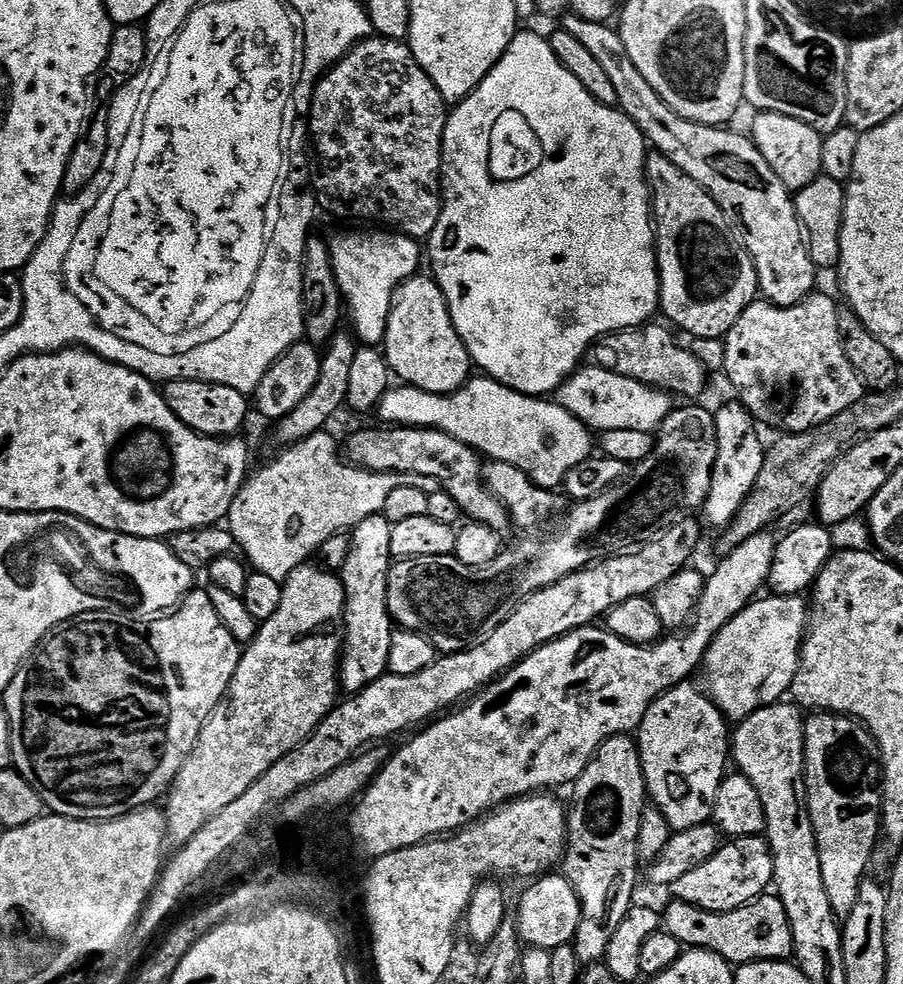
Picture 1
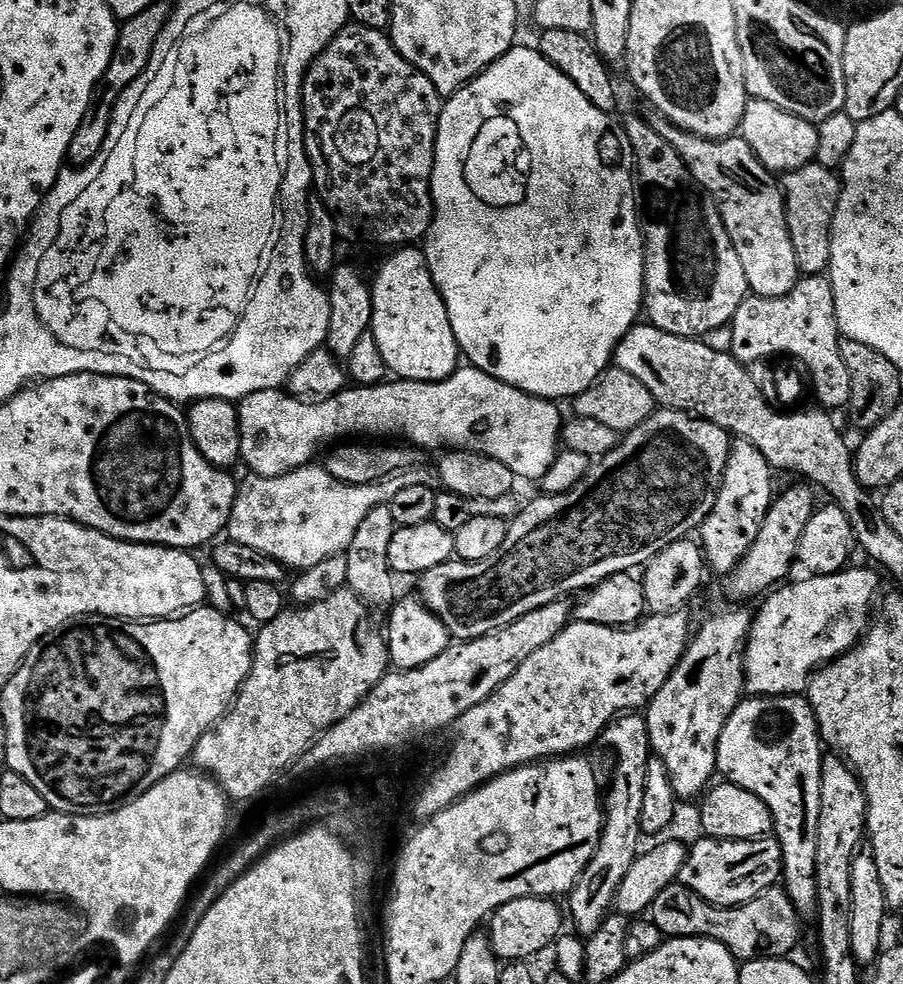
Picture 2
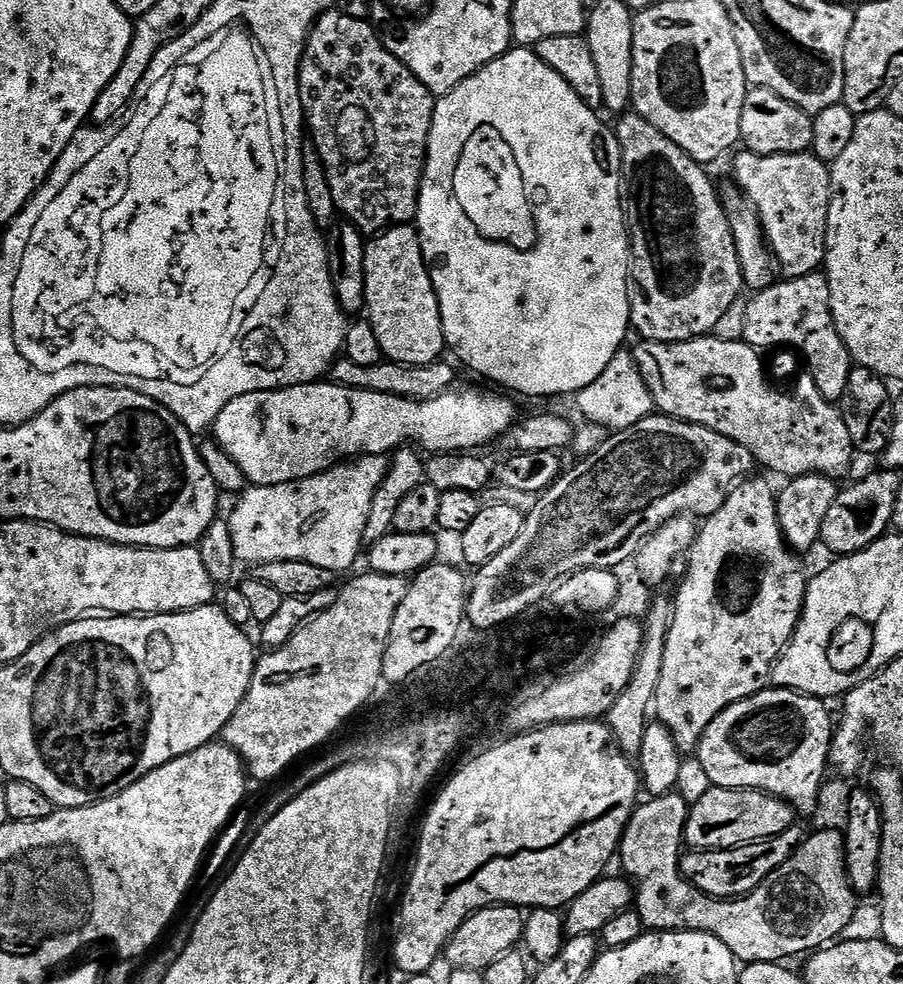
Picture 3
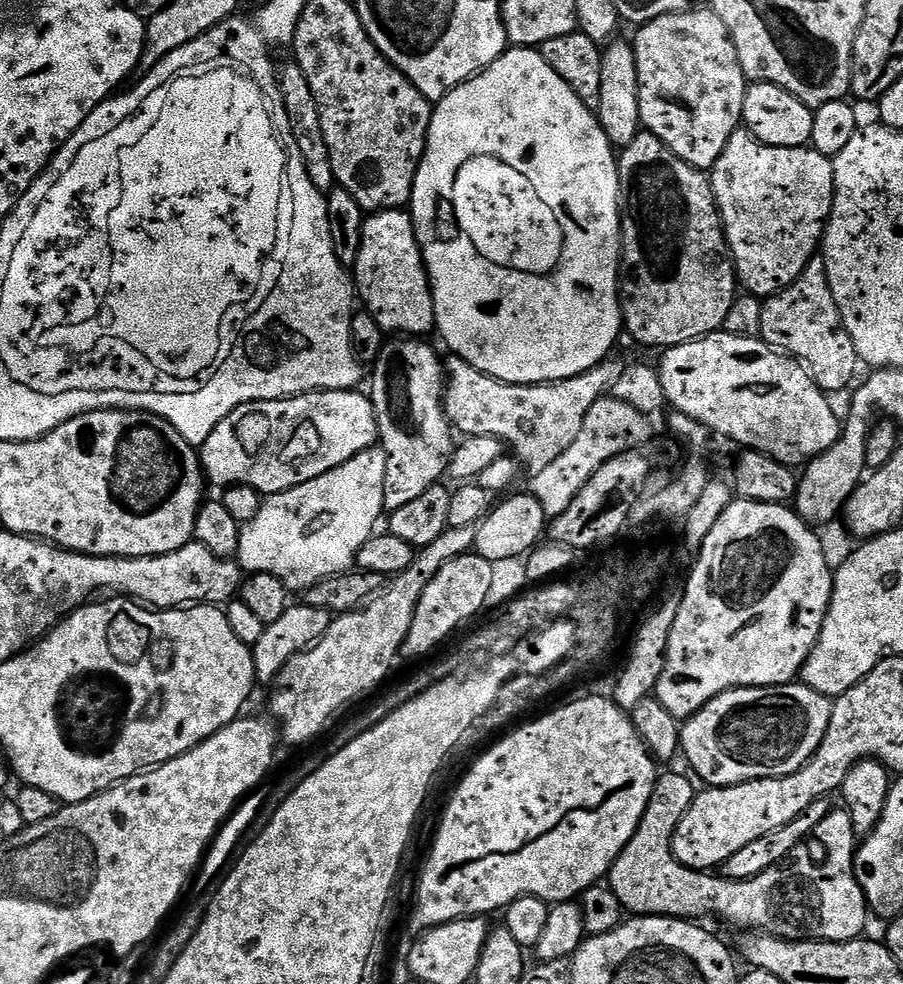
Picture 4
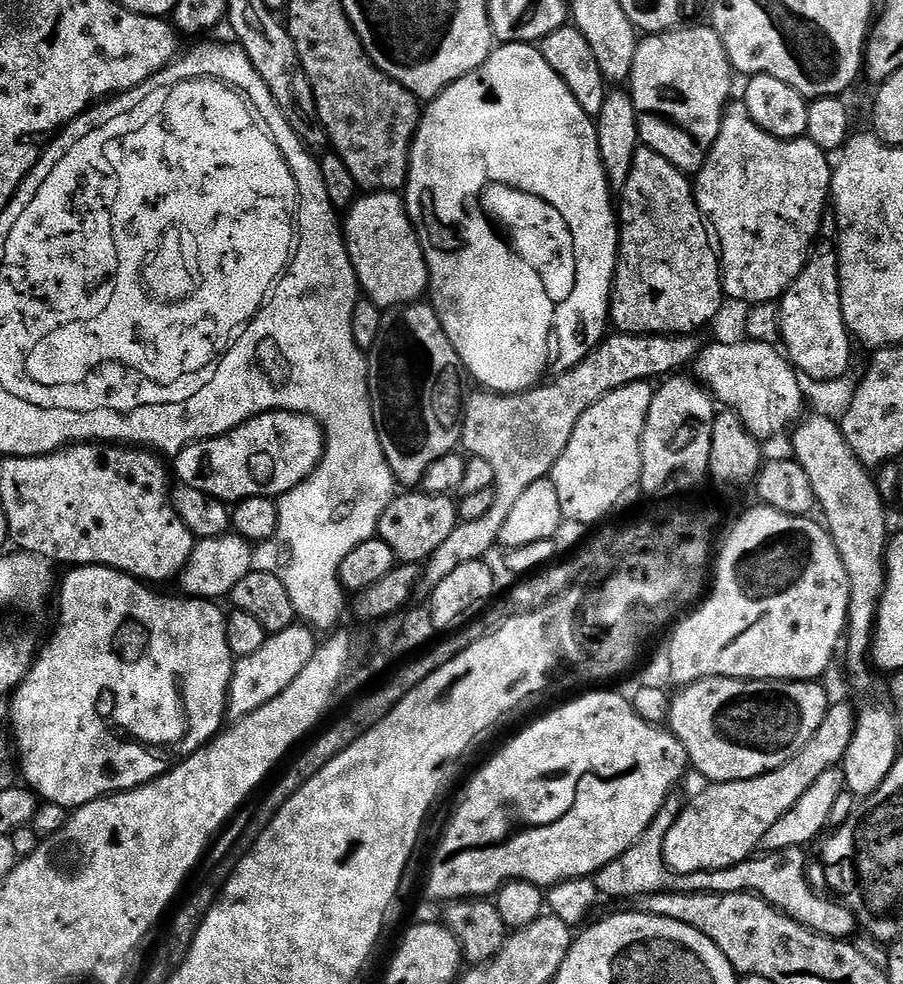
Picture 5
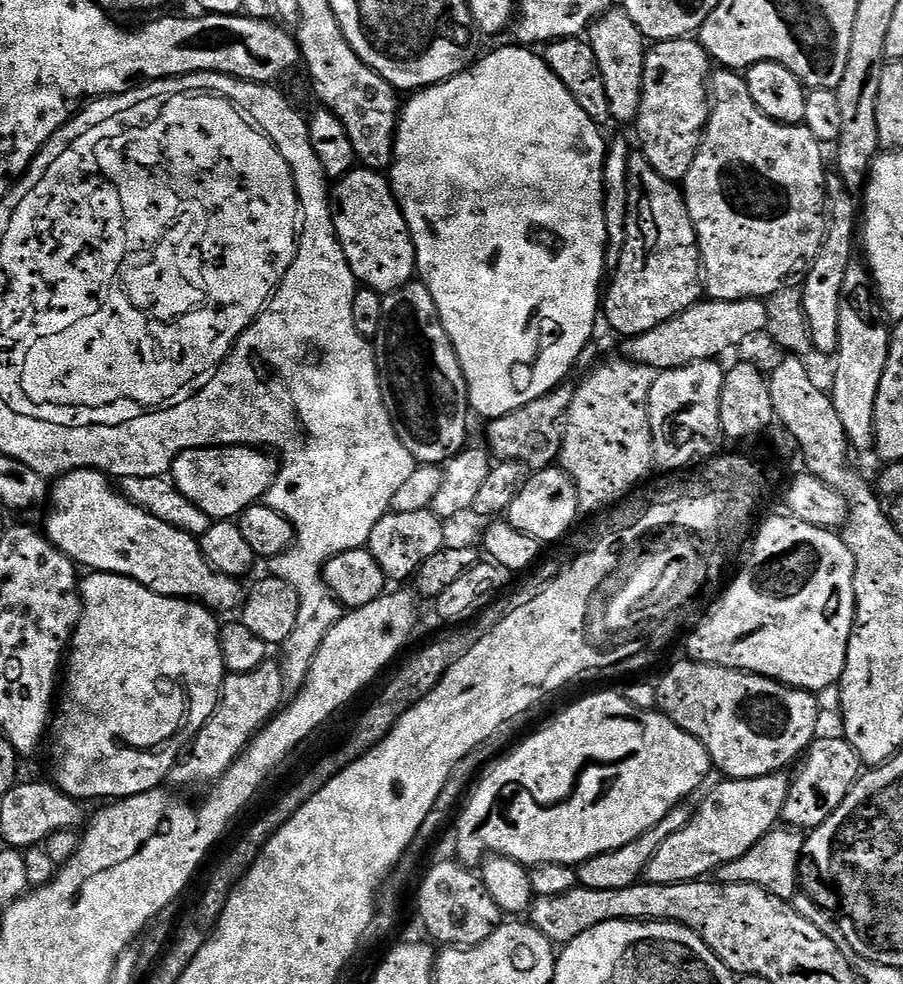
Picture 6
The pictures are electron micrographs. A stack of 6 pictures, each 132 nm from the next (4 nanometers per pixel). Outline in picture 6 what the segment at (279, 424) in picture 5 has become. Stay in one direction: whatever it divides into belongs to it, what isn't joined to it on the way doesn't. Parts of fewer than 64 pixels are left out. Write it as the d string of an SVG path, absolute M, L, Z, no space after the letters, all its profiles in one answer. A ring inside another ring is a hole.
M234 444L218 448L191 448L180 452L178 458L172 463L170 479L179 492L186 494L186 498L190 498L190 502L194 502L198 510L206 510L208 517L215 522L236 520L252 504L261 503L270 490L270 486L275 482L277 471L278 460L275 455L256 446Z

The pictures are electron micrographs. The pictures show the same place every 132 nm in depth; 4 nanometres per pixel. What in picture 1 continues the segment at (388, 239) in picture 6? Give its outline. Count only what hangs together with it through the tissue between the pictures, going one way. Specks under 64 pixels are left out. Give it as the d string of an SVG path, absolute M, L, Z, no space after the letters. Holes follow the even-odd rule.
M417 274L402 284L392 300L392 313L382 345L384 359L397 381L443 396L457 392L474 372L472 357L450 318L442 290L431 275Z

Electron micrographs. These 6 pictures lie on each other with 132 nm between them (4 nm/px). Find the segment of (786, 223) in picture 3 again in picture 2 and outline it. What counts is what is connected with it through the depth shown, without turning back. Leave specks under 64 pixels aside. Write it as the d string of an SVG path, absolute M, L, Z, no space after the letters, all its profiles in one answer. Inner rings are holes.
M810 163L787 173L782 180L784 205L788 215L790 238L794 242L794 254L798 254L798 266L804 276L825 275L832 253L832 223L840 197L841 177L833 169Z

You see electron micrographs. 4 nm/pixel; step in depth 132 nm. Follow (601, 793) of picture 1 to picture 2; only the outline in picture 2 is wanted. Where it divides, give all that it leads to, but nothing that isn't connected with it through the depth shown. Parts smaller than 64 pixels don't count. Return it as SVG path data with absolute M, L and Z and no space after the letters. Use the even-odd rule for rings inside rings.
M640 714L617 716L608 725L602 740L612 747L612 752L616 755L616 769L612 772L612 781L606 784L606 791L602 796L604 833L600 836L600 844L596 848L594 858L567 897L567 911L570 913L571 923L572 920L576 923L575 931L584 938L594 935L606 922L606 918L613 915L618 886L622 886L622 878L630 874L630 866L641 851L642 798L646 791L646 766L652 752L648 722Z

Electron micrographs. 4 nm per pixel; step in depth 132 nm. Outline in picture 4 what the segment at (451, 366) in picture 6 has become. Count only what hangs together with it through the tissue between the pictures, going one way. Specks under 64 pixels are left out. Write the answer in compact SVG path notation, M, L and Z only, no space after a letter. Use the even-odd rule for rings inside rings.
M392 338L371 365L370 399L376 411L376 431L386 454L384 511L391 514L441 483L454 447L454 429L444 412L446 368L442 356L424 338Z

